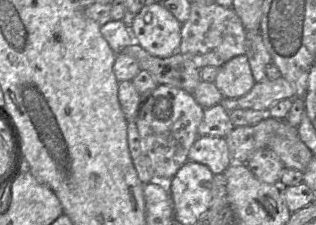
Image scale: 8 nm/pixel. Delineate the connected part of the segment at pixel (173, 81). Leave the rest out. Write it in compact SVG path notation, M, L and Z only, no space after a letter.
M136 42L122 50L137 60L141 70L151 74L158 85L169 85L193 94L201 80L199 69L181 53L160 58L151 55Z

